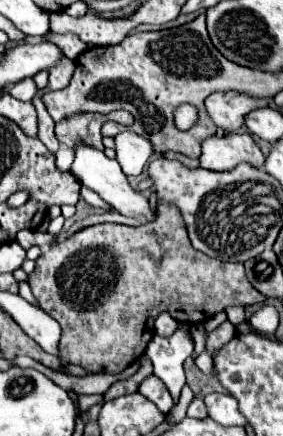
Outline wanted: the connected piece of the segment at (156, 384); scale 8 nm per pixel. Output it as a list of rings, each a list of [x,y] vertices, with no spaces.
[[[154,373],[148,375],[148,377],[140,383],[138,391],[140,391],[144,397],[152,399],[152,401],[160,407],[160,411],[164,411],[164,413],[168,413],[170,407],[174,405],[174,399],[172,399],[168,387],[166,387],[166,385],[162,383],[162,379],[158,379]]]

